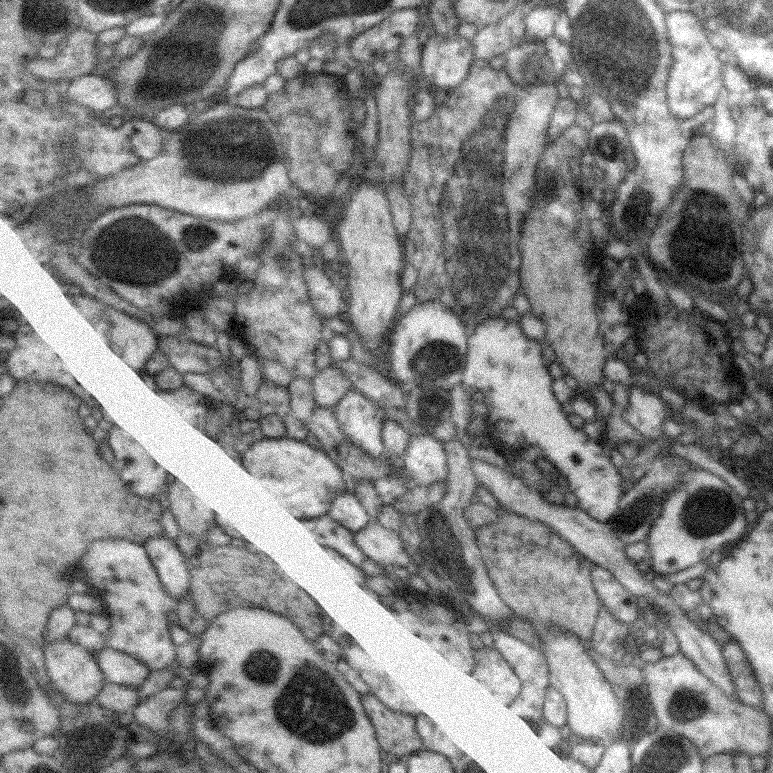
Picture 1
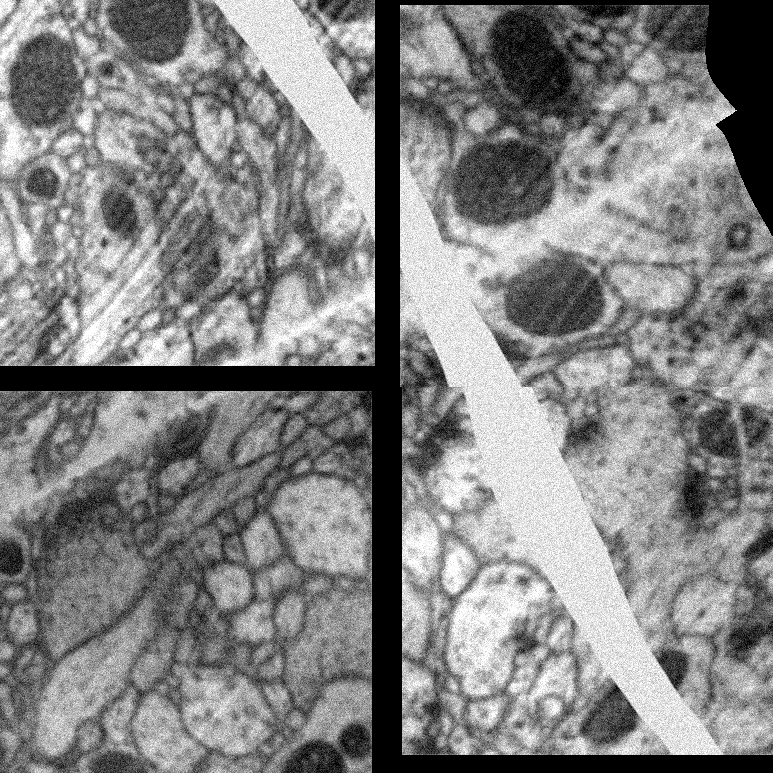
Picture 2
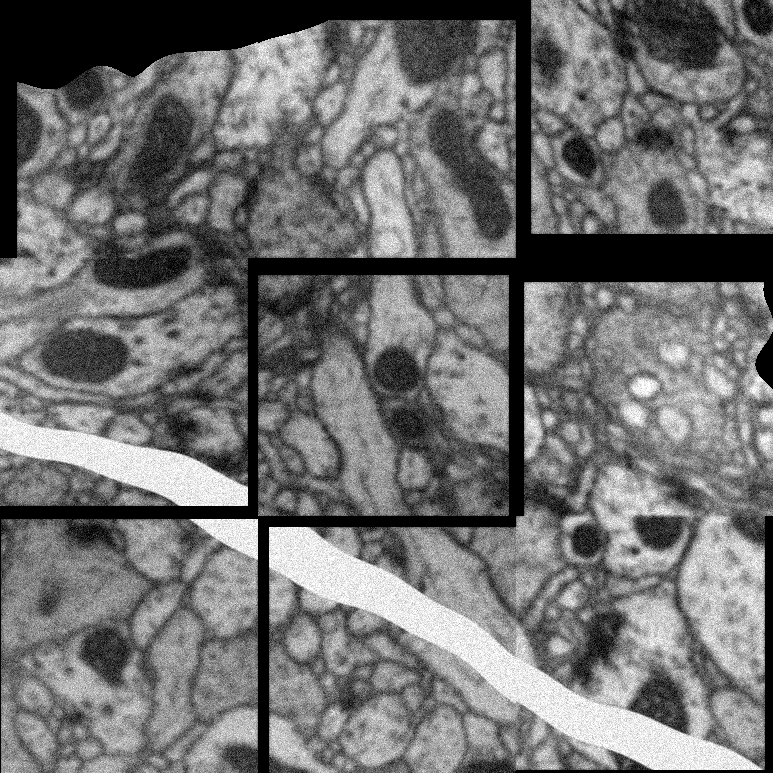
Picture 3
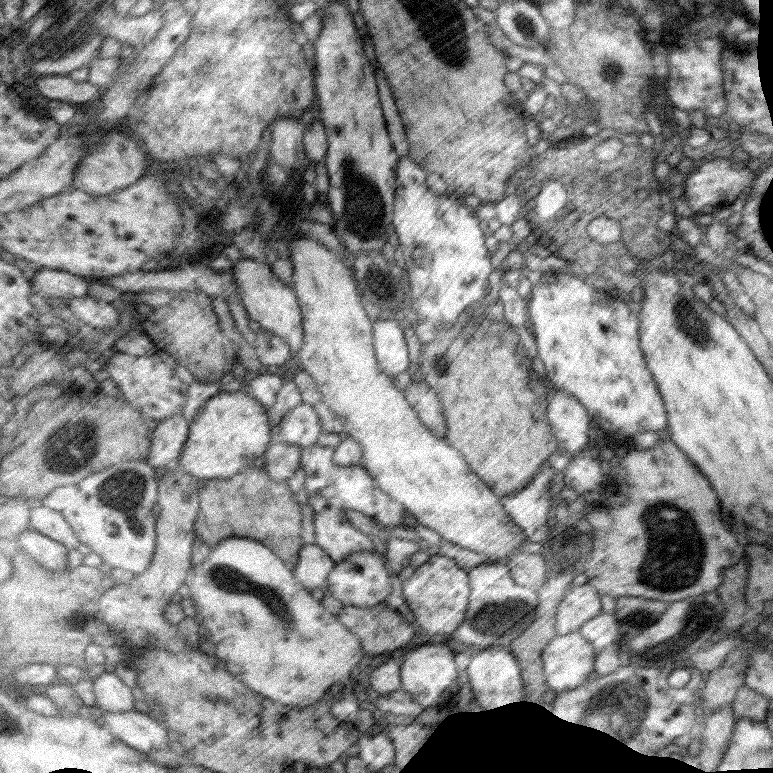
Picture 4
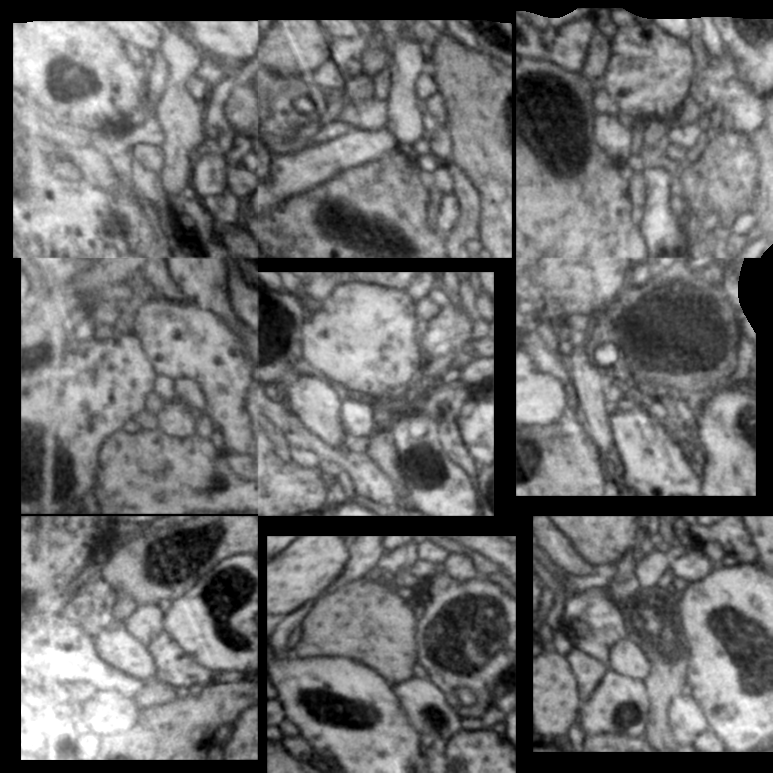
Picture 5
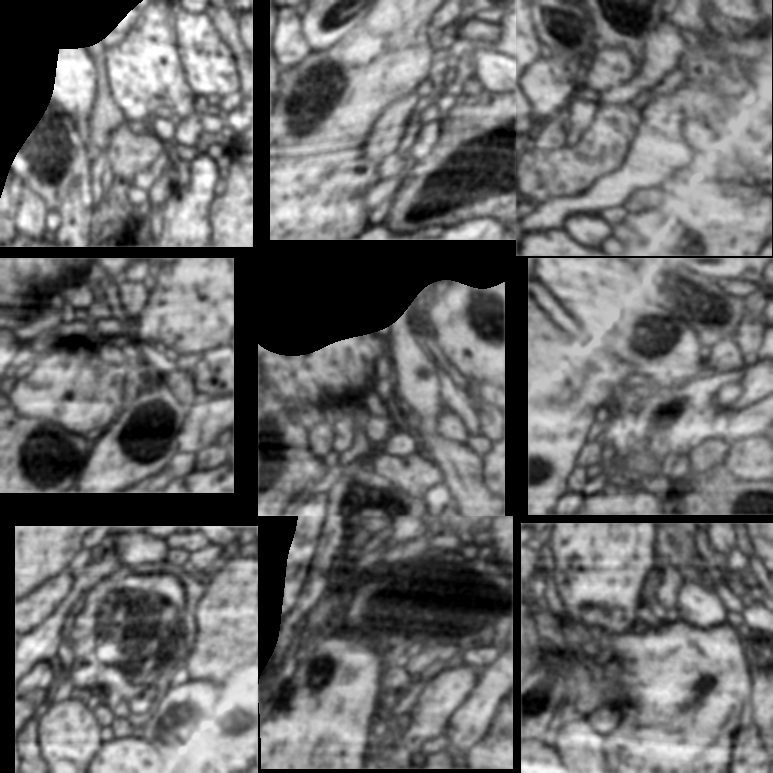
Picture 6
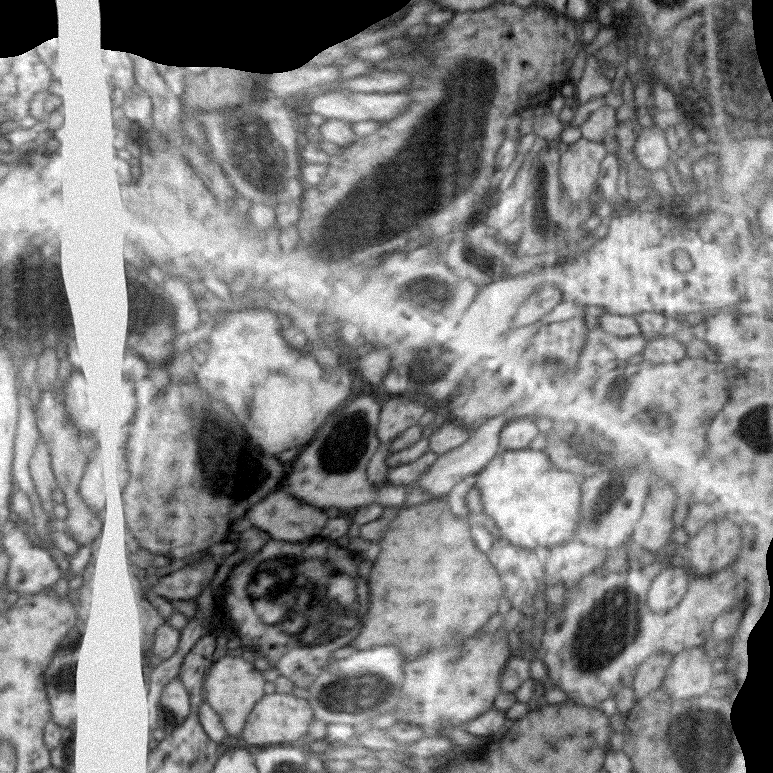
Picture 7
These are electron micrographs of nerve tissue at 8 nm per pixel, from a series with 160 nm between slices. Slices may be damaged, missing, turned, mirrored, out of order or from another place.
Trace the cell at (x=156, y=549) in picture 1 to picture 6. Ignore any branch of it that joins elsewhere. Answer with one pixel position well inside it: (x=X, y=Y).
(x=586, y=230)

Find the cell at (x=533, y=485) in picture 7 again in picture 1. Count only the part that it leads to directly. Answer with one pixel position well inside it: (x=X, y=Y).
(x=291, y=481)

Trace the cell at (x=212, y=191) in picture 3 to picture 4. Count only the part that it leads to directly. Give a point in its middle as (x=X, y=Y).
(x=142, y=31)

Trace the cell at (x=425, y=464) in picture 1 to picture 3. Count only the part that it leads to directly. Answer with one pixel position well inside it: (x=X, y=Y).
(x=416, y=471)

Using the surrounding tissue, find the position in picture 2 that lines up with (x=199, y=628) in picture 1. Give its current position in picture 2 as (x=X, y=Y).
(x=434, y=674)

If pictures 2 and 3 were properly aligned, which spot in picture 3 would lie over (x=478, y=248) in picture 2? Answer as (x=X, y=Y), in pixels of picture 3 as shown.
(x=179, y=299)

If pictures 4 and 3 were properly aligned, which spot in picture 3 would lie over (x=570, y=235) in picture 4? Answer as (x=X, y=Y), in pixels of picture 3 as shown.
(x=634, y=415)

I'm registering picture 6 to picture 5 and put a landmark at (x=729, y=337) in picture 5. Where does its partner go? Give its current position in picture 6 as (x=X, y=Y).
(x=351, y=604)

